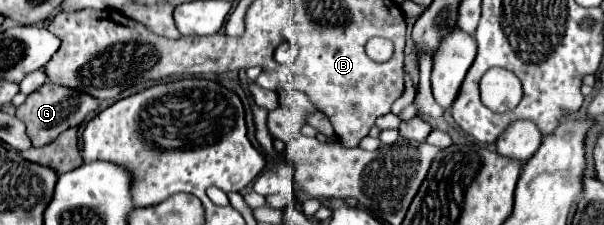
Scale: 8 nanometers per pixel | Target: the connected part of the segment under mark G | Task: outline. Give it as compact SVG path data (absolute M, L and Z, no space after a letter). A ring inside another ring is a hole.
M44 83L38 91L30 93L28 99L16 109L16 117L26 123L26 133L32 141L32 147L44 147L52 143L62 131L70 127L78 127L92 111L96 111L98 99L80 93L68 91L68 87L58 87L54 83Z

